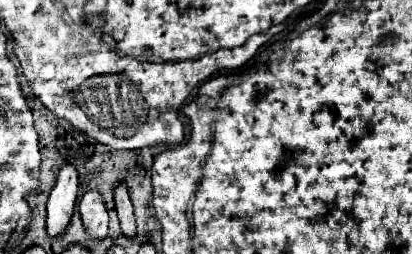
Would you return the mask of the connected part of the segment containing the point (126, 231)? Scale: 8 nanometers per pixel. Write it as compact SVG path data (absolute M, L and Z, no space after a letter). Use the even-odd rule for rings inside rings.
M123 184L115 188L115 208L117 208L117 216L119 216L119 222L121 222L123 236L135 238L137 236L137 228L135 228L133 204L131 204L129 192L127 192L127 188Z

